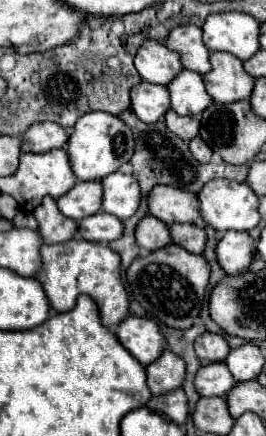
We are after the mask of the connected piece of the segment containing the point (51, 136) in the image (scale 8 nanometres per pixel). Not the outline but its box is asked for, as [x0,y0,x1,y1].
[22,123,68,153]

